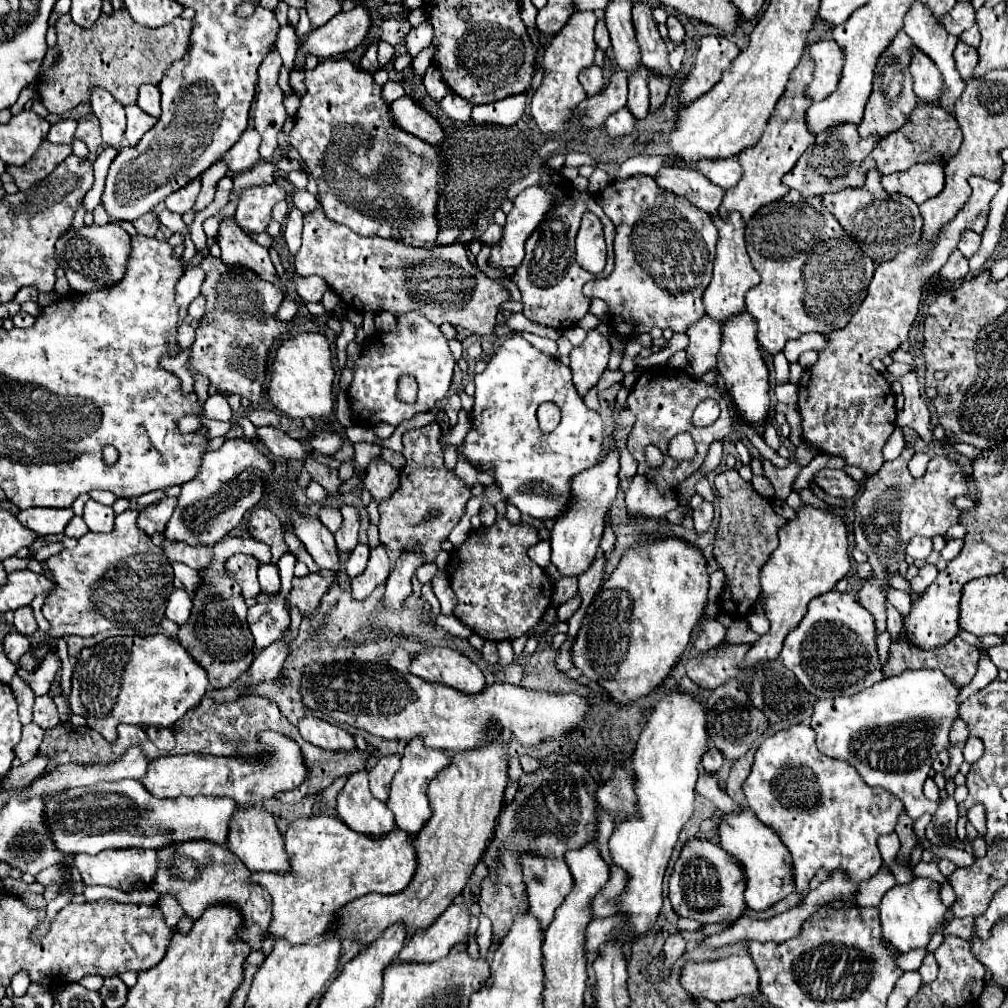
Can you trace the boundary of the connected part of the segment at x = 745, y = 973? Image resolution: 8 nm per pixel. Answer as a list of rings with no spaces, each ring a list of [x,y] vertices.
[[[732,955],[720,961],[704,961],[704,963],[688,963],[682,969],[682,985],[694,999],[708,999],[712,1003],[732,1001],[742,995],[752,995],[760,991],[760,975],[754,967],[752,957],[746,955]]]

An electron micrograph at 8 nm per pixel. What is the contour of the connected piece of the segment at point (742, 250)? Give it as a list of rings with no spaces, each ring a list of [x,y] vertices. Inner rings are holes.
[[[712,213],[712,221],[718,229],[718,249],[714,257],[714,277],[702,297],[706,305],[706,315],[714,317],[716,321],[724,321],[726,317],[744,311],[744,297],[748,289],[758,285],[760,275],[750,263],[746,243],[744,243],[744,219],[740,213],[730,213],[728,217],[720,217],[720,213]]]

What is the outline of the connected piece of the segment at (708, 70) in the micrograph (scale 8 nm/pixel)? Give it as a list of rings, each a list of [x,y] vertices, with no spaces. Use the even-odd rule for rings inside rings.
[[[702,37],[700,39],[700,49],[696,57],[696,67],[690,73],[690,77],[682,83],[682,103],[688,105],[694,99],[698,99],[702,93],[712,89],[722,73],[730,69],[732,61],[738,57],[740,49],[726,37]]]

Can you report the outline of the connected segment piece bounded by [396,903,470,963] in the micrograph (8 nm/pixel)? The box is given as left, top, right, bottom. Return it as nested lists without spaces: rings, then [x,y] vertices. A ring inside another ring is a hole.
[[[452,903],[430,927],[414,933],[402,951],[398,963],[432,963],[448,955],[456,943],[468,941],[470,911],[462,903]]]

